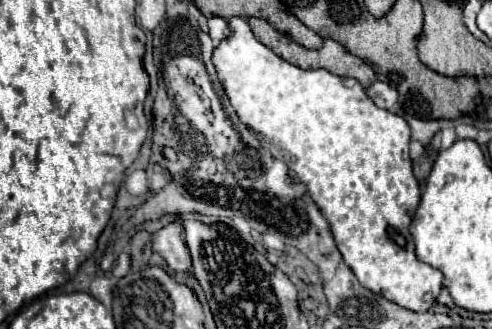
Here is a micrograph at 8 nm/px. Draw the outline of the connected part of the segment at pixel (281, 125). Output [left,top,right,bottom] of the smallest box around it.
[212,17,444,313]

